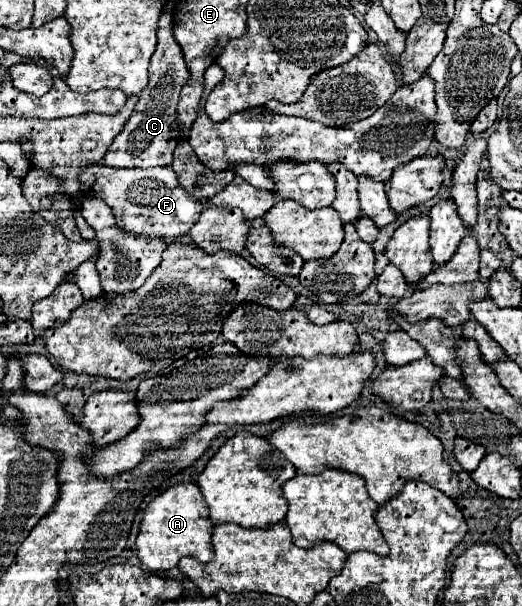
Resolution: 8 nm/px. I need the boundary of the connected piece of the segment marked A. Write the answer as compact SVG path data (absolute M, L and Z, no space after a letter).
M179 483L157 495L145 509L145 519L141 521L141 531L137 537L139 561L151 571L169 571L181 557L195 557L209 563L213 559L211 533L213 523L209 519L209 507L199 487L193 483Z

